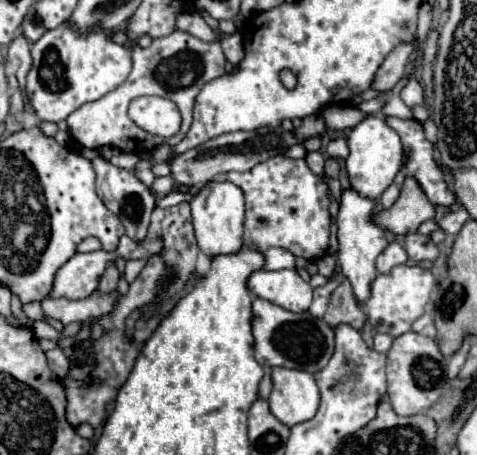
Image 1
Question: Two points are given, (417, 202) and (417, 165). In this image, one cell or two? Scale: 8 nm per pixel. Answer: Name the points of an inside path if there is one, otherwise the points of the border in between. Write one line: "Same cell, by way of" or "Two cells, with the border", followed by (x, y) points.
Two cells, with the border (390, 207), (399, 198), (404, 180), (407, 177), (417, 179), (424, 194), (427, 194), (429, 201), (436, 206)

